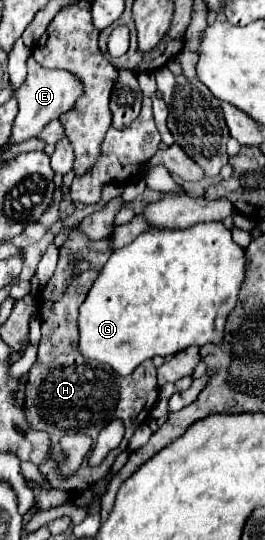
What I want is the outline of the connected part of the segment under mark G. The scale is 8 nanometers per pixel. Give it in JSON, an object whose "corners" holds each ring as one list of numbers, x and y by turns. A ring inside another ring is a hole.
{"corners":[[198,223,176,231,144,231,130,245,112,251,102,273,80,305,78,351,86,359,110,365,120,375,130,375,140,363,156,355,168,357,190,345,206,345,224,335,224,323,234,309,238,287,246,275,246,257,222,223]]}

